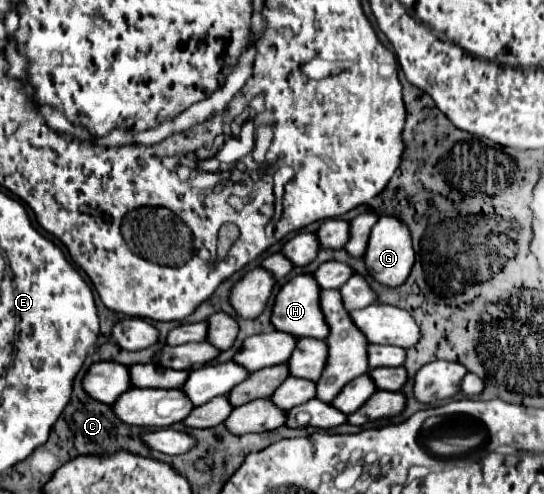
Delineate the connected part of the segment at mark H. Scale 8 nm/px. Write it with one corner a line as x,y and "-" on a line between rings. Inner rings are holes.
298,275
298,277
290,279
288,283
284,283
276,295
272,317
270,317
270,323
274,325
274,329
290,333
298,339
302,339
302,337
326,339
330,329
322,321
322,309
318,307
318,295
320,295
320,289
316,287
312,275

